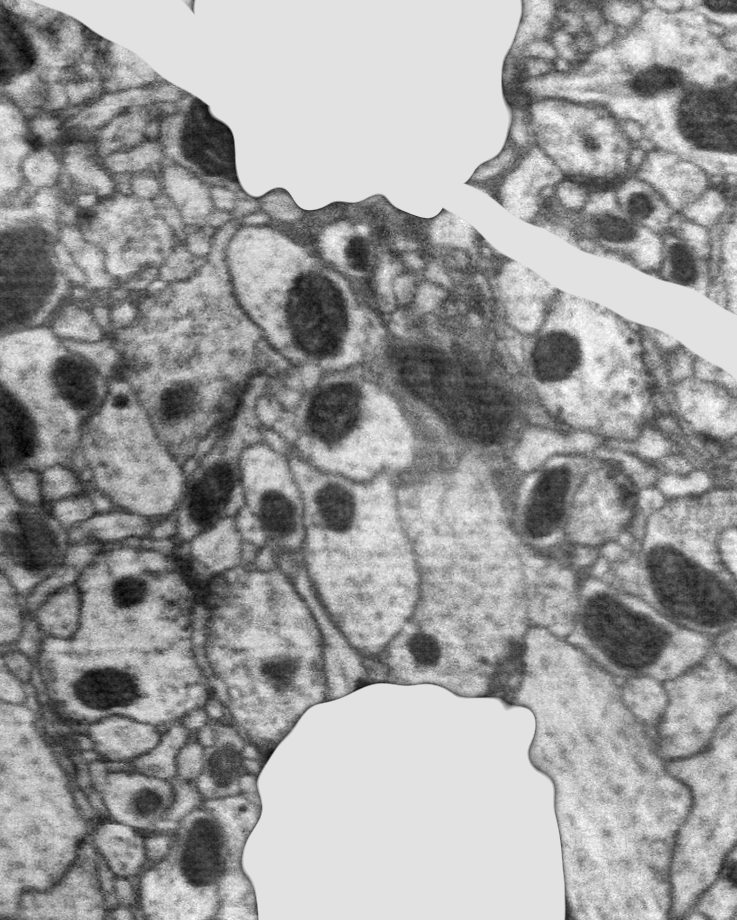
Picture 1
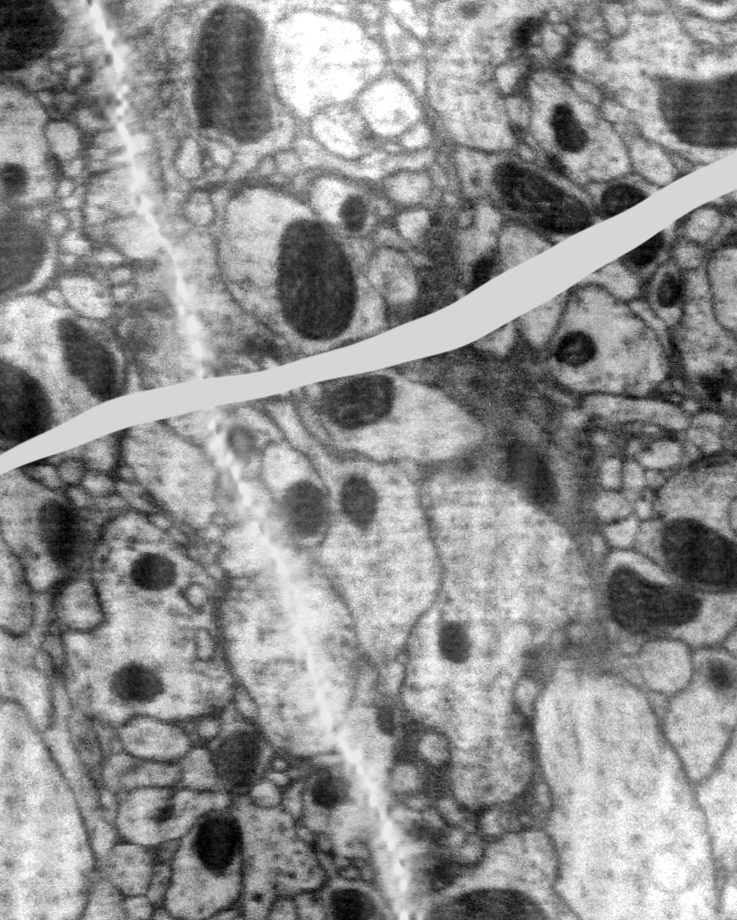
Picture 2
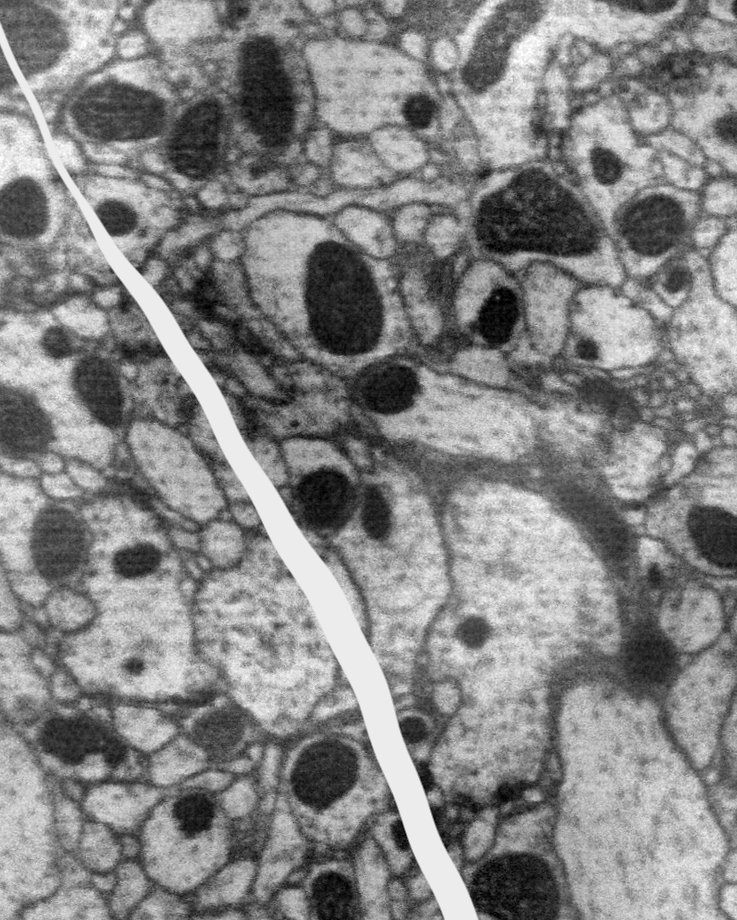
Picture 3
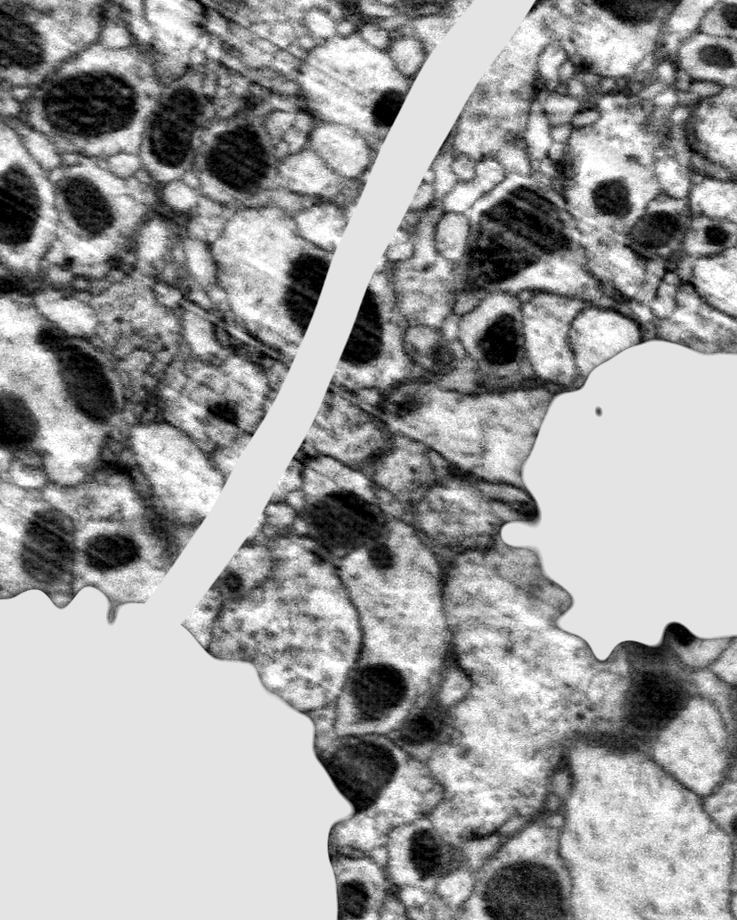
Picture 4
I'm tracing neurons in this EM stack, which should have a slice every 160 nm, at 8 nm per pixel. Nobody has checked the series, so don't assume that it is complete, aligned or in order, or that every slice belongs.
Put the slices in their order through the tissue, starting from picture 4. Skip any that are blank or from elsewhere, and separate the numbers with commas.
4, 3, 2, 1

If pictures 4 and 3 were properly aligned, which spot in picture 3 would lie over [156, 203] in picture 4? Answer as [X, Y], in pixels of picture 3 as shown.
[183, 208]

